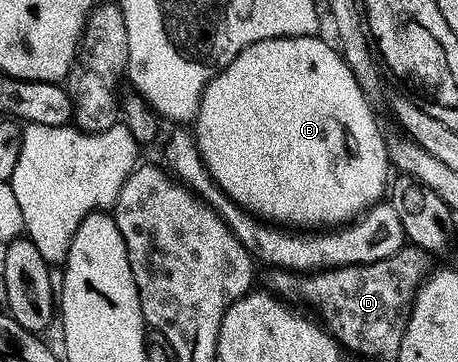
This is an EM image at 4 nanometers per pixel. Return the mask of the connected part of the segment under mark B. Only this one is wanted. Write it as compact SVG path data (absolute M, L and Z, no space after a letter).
M317 34L311 36L280 36L279 38L271 38L270 40L260 40L251 46L247 46L220 74L218 74L218 76L213 77L213 79L205 85L205 89L201 92L201 101L197 107L197 115L191 124L191 131L196 139L199 154L205 163L205 169L209 171L209 177L221 187L221 191L224 192L230 200L234 200L234 202L236 202L242 210L249 213L250 216L255 216L258 220L268 222L274 226L284 226L290 230L333 230L338 226L344 226L356 220L361 213L372 208L374 204L382 203L383 197L387 192L387 185L391 180L389 151L385 149L385 136L383 135L383 131L381 132L380 126L377 125L376 118L373 117L373 112L375 112L374 105L370 104L367 97L363 94L363 90L359 90L359 82L355 82L355 74L351 74L351 70L348 68L348 64L340 51L338 51L333 44L331 46L327 41L320 40L319 37L320 35Z

